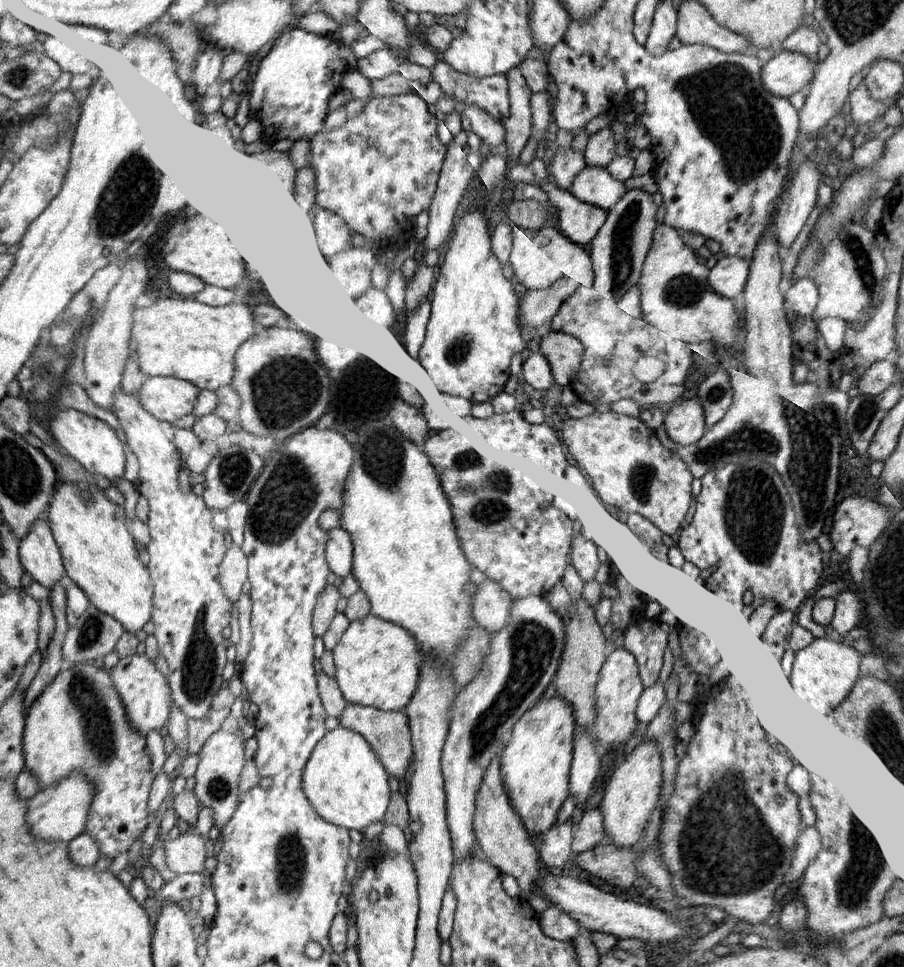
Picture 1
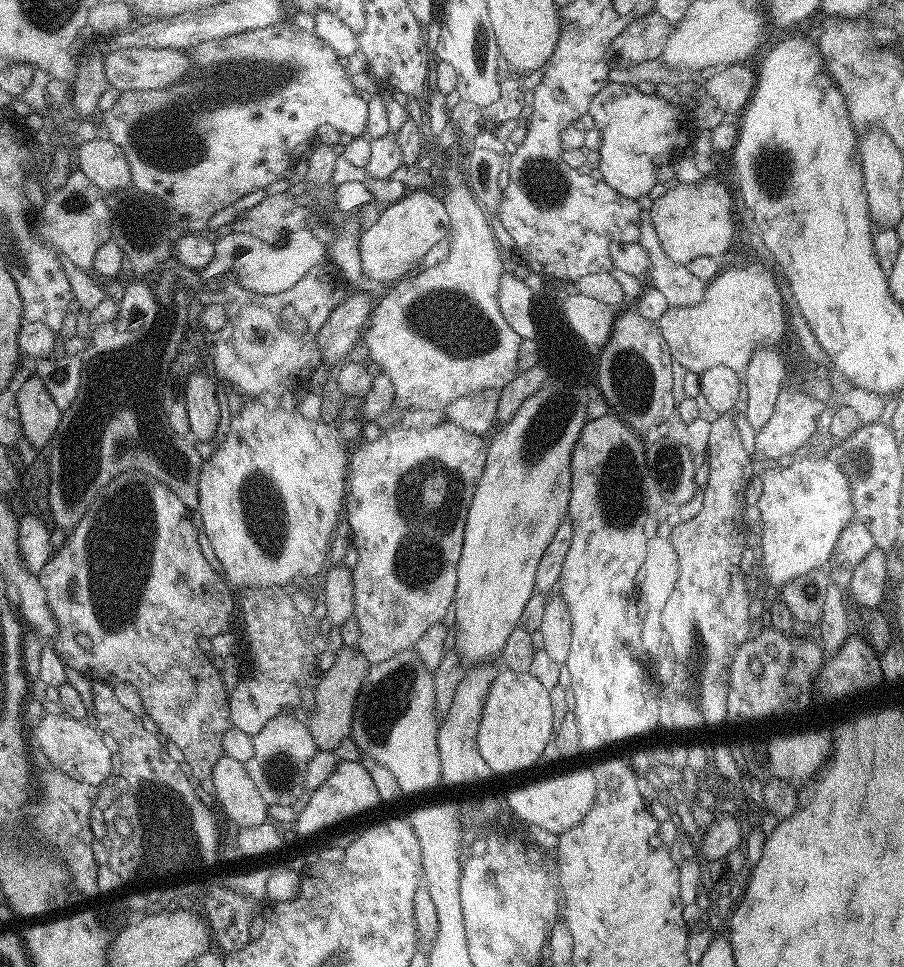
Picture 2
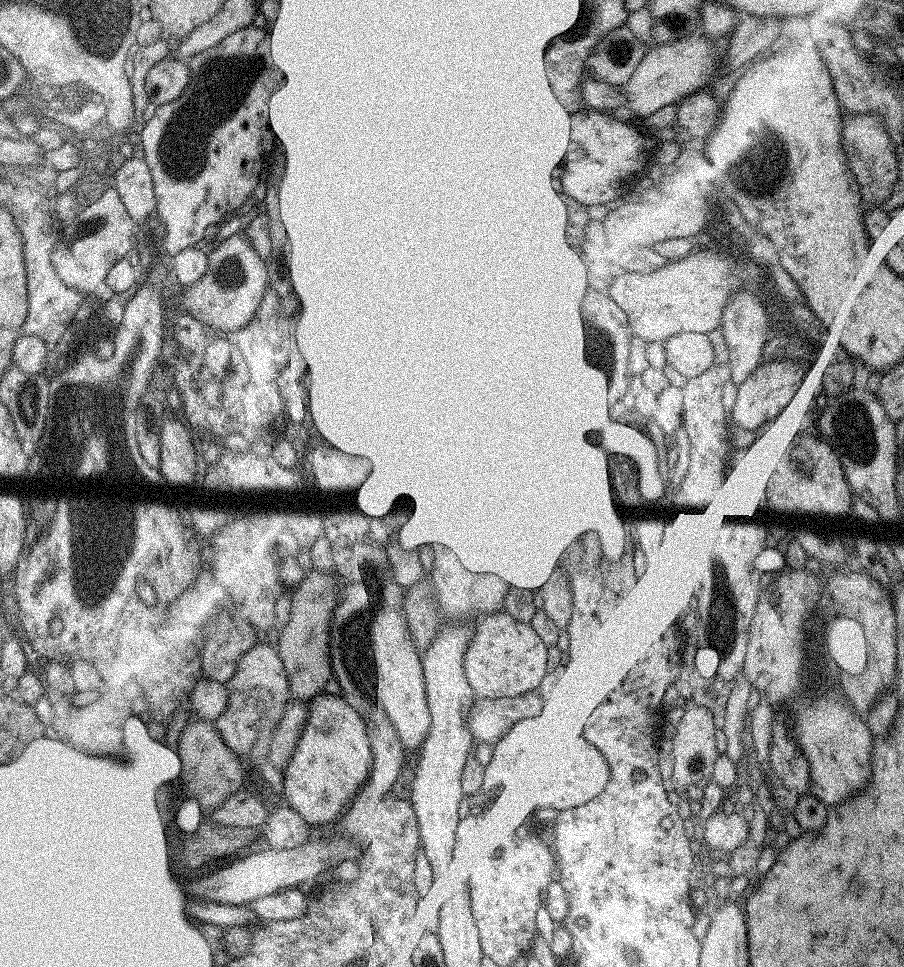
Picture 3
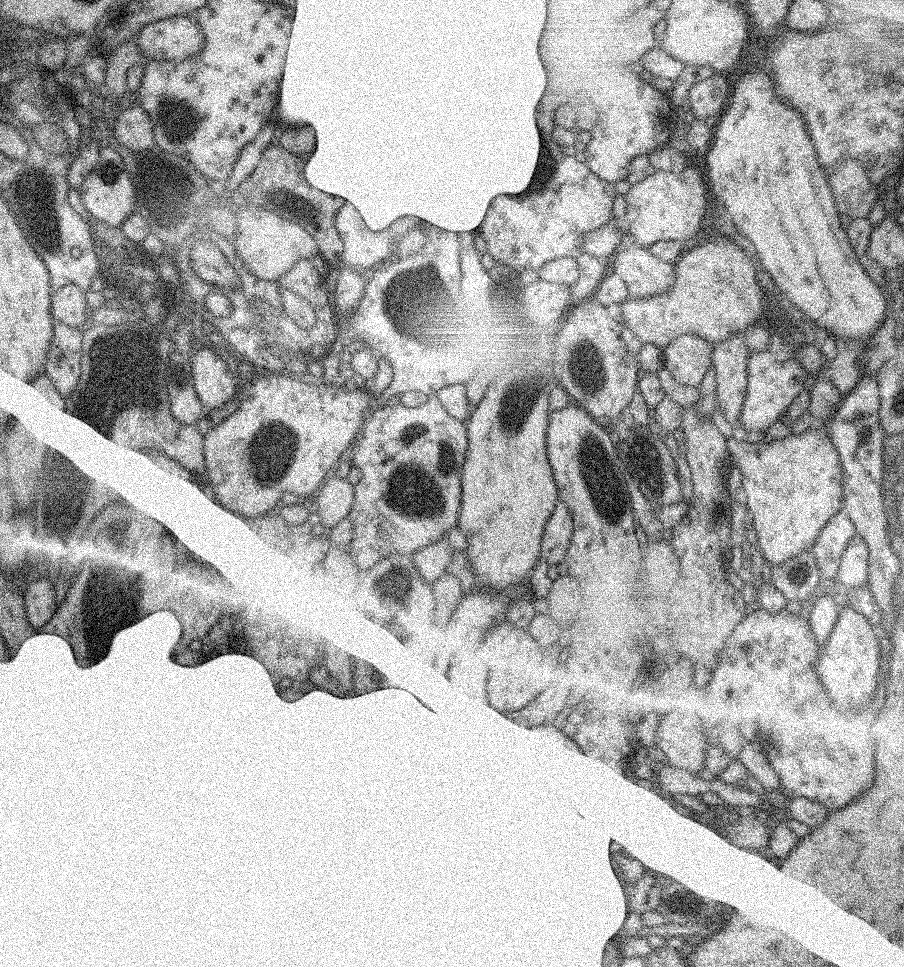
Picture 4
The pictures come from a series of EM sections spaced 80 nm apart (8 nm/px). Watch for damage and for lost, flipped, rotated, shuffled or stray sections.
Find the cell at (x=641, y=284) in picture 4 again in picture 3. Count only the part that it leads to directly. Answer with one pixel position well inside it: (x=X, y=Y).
(x=636, y=260)

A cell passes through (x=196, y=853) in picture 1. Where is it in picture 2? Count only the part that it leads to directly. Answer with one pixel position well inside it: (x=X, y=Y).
(x=725, y=833)

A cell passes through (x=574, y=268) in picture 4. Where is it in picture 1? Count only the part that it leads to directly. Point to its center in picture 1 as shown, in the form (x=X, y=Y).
(x=348, y=276)

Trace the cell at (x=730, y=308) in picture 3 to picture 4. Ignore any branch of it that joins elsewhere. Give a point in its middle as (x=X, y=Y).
(x=731, y=358)

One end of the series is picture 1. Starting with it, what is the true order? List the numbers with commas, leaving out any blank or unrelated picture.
1, 3, 2, 4

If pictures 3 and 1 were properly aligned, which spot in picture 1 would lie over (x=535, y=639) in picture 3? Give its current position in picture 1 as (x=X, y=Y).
(x=344, y=639)

